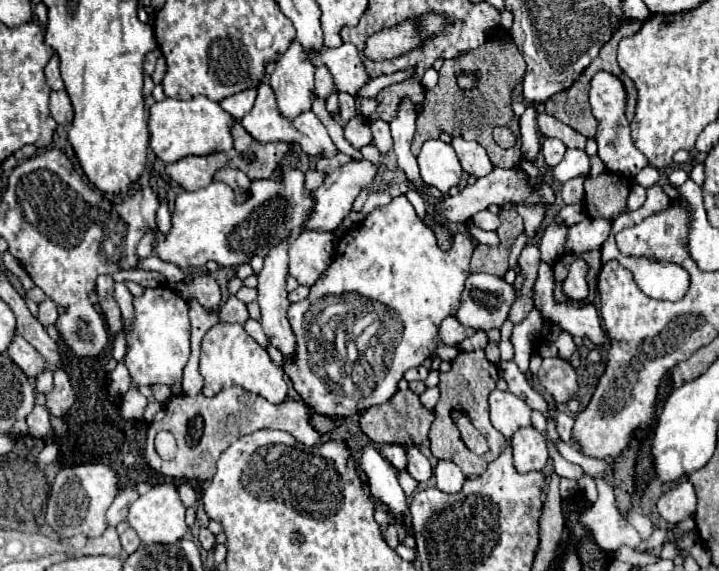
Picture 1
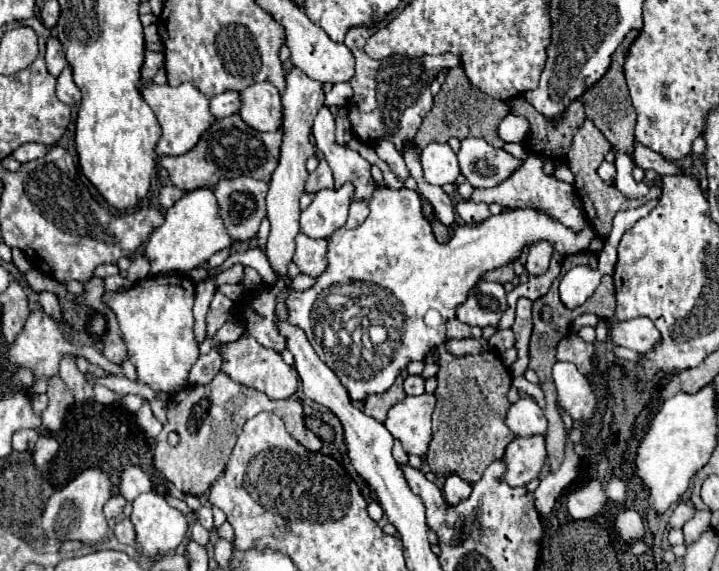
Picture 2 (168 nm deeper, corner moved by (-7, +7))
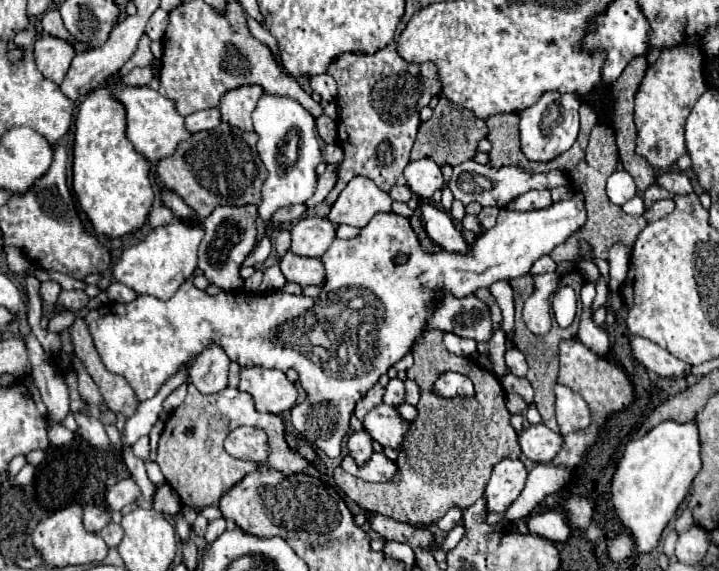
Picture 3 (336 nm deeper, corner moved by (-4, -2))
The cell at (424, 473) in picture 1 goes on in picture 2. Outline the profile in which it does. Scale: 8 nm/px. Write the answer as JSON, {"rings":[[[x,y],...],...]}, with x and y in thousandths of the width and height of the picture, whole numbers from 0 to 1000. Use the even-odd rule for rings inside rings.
{"rings":[[[587,688],[581,695],[565,695],[540,716],[534,748],[554,769],[565,793],[590,800],[601,769],[598,727],[604,720],[604,692]]]}

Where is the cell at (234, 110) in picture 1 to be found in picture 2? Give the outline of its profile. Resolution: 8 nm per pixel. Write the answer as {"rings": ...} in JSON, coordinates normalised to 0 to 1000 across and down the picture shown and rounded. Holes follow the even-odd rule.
{"rings":[[[314,159],[314,163],[300,166],[300,170],[292,173],[292,198],[300,208],[325,201],[325,198],[331,198],[331,191],[334,191],[334,177],[331,177],[331,163],[328,159]]]}

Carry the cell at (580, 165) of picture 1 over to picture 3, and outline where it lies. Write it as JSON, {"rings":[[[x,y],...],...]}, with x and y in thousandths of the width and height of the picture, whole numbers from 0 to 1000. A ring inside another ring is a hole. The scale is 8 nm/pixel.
{"rings":[[[869,298],[853,301],[844,312],[844,329],[841,333],[844,333],[847,350],[858,361],[866,361],[875,347],[880,347],[886,340],[886,326]]]}

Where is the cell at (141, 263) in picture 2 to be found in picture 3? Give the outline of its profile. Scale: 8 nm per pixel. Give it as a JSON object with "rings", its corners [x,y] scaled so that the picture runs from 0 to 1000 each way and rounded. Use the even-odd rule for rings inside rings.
{"rings":[[[154,494],[154,501],[149,504],[149,518],[157,529],[182,529],[185,522],[191,522],[191,511],[168,494]]]}

